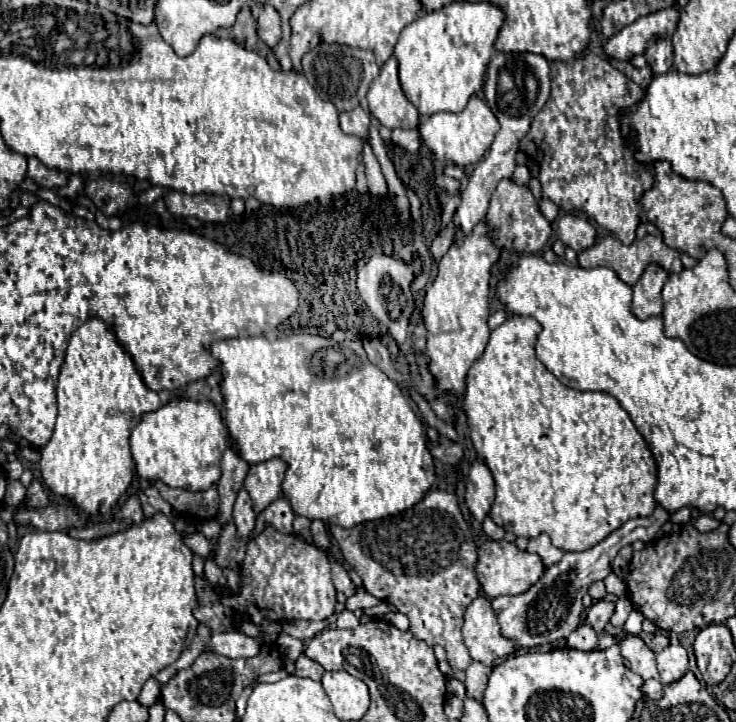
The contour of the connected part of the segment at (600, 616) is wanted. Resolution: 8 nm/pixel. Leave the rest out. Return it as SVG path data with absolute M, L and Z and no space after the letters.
M601 599L601 601L595 601L589 609L587 609L587 617L585 617L585 623L589 623L591 627L595 627L595 631L601 635L605 625L609 623L611 615L613 615L613 609L615 609L615 603L609 601L609 599Z

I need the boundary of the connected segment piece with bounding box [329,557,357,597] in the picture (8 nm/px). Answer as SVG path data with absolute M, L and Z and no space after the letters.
M329 557L329 561L331 561L331 571L333 571L333 583L335 583L335 589L337 589L339 593L343 593L345 597L355 595L357 589L355 589L355 585L351 583L347 571L337 563L335 557Z

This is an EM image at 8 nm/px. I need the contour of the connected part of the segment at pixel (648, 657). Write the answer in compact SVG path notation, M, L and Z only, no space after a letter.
M627 635L621 641L621 655L625 659L625 665L637 675L641 675L645 681L659 679L659 671L655 665L655 653L643 643L641 637Z

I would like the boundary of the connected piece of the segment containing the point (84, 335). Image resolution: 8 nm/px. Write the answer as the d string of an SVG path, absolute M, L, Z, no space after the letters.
M89 317L73 335L65 353L65 363L57 383L59 415L49 443L41 449L41 475L45 485L55 495L65 495L91 517L109 515L117 499L127 491L133 479L133 457L129 449L129 435L139 423L141 415L161 407L161 399L151 391L133 361L133 357L119 345L113 329L101 317Z

